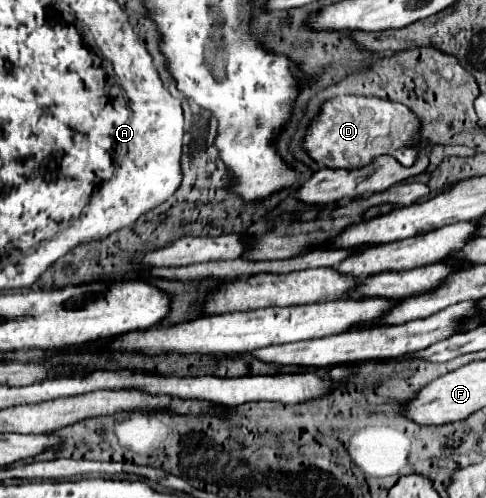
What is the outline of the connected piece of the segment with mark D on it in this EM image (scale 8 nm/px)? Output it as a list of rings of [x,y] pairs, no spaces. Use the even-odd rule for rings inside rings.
[[[340,95],[324,103],[320,115],[312,121],[312,129],[306,135],[304,147],[314,161],[324,167],[344,167],[358,169],[360,165],[368,165],[372,157],[378,155],[394,155],[402,165],[412,165],[416,157],[416,149],[408,147],[416,139],[420,131],[420,123],[408,107],[384,101],[378,97],[356,97],[356,95]]]

